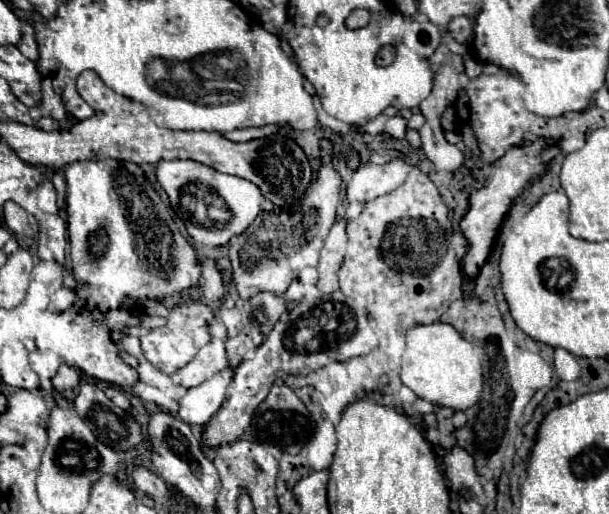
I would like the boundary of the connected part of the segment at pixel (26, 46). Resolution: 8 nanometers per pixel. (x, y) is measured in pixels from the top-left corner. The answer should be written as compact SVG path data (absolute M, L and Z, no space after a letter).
M23 35L21 43L19 43L19 49L21 49L21 53L23 53L29 61L37 61L37 59L39 59L37 43L33 41L33 37L31 37L31 35Z

